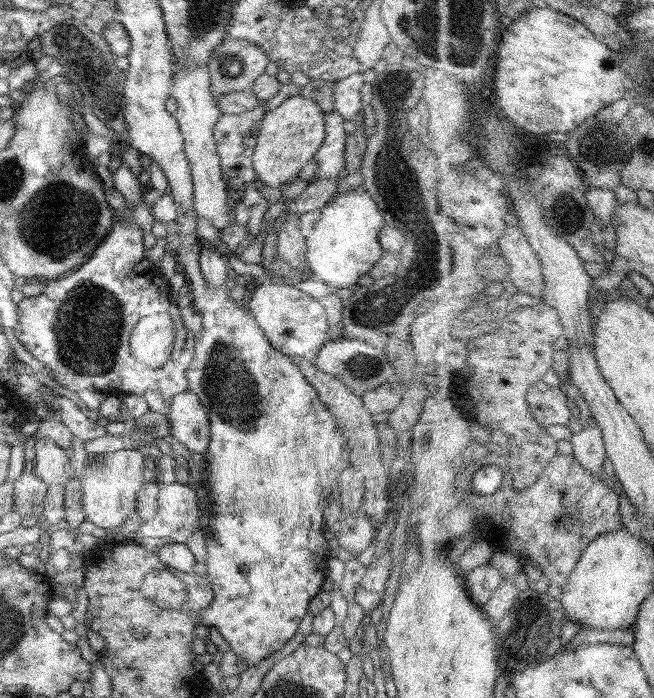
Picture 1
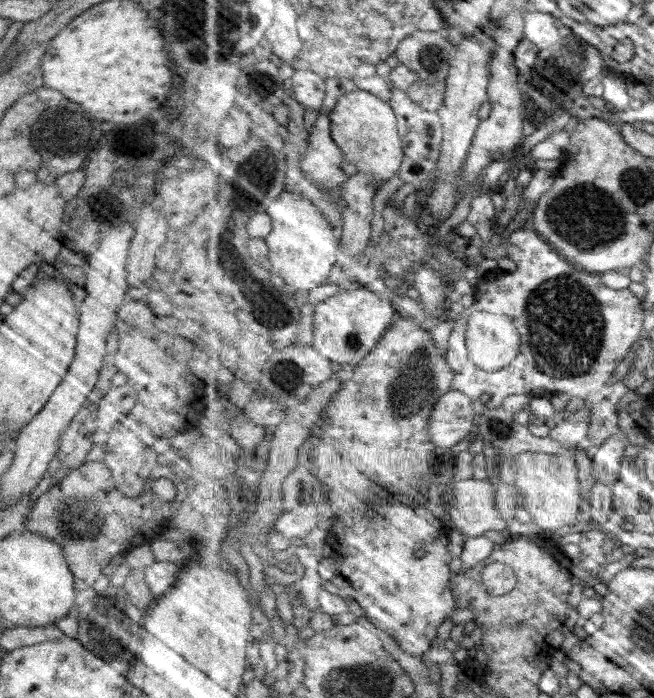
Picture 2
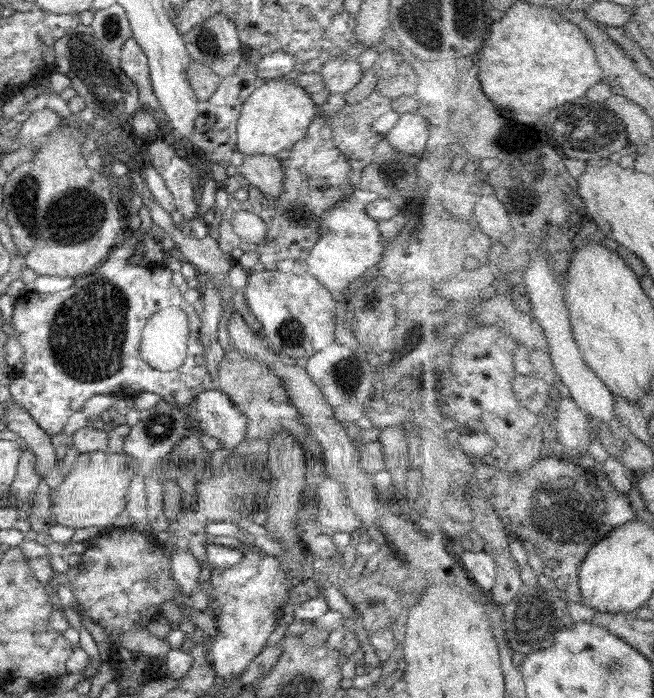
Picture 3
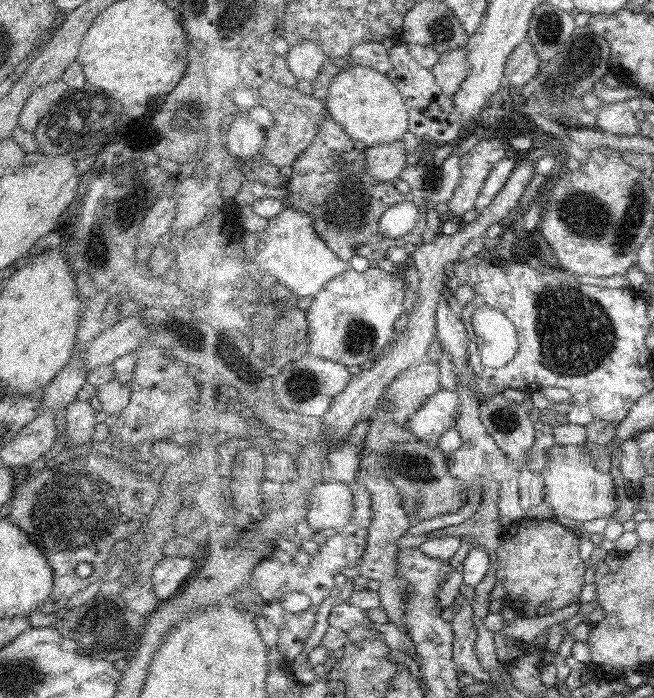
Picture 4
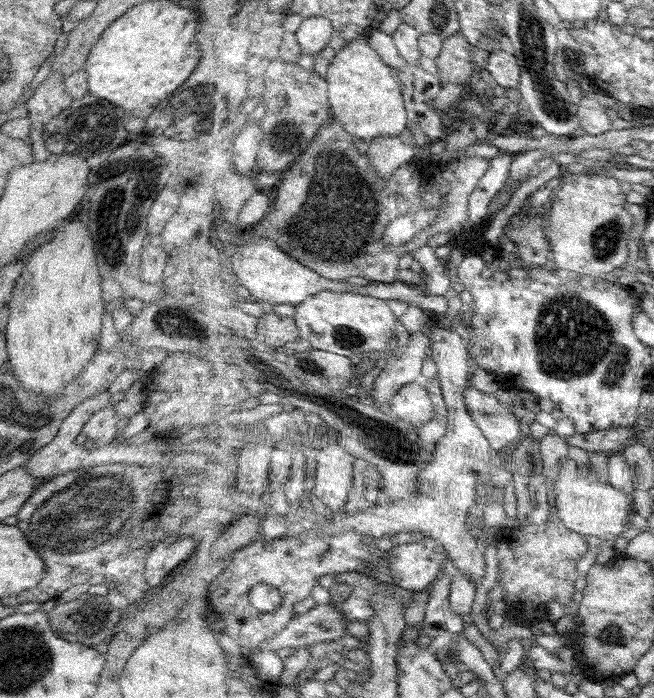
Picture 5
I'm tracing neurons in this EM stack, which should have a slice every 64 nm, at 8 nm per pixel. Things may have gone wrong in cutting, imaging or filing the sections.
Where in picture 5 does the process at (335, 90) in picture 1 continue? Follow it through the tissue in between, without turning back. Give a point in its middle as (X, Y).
(313, 35)

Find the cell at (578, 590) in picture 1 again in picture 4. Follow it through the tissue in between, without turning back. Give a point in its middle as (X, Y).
(9, 576)

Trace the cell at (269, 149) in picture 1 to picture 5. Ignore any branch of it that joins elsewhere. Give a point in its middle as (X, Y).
(367, 97)

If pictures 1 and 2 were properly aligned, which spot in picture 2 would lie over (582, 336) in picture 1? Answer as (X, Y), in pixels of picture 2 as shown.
(87, 334)

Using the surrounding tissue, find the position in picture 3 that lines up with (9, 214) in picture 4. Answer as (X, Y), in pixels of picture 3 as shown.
(638, 202)

